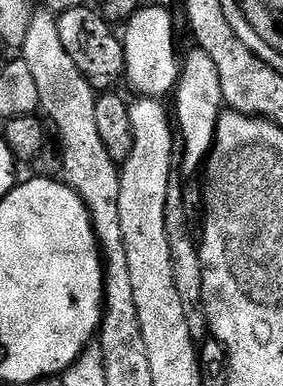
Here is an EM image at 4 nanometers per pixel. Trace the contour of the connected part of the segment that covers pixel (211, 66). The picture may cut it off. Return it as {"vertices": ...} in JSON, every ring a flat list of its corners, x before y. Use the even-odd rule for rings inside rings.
{"vertices":[[195,47,192,50,186,59,184,56,182,60,177,85,173,91,176,103,173,115,180,144,181,141,183,143,183,157,181,159,180,156,179,167,180,170,182,167,187,175,196,174,208,158,225,103,215,61,211,60,211,57,208,57,201,48],[196,170,197,172,195,172]]}

